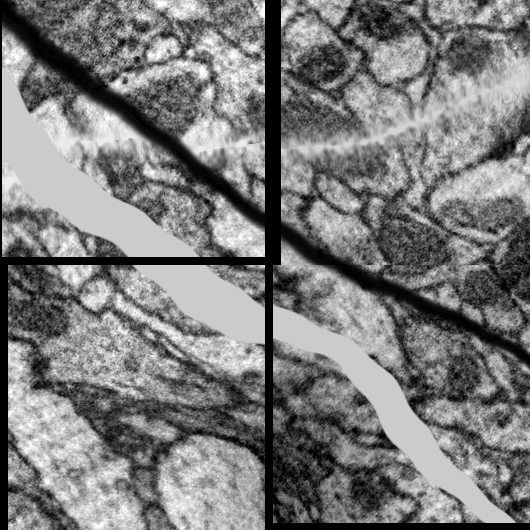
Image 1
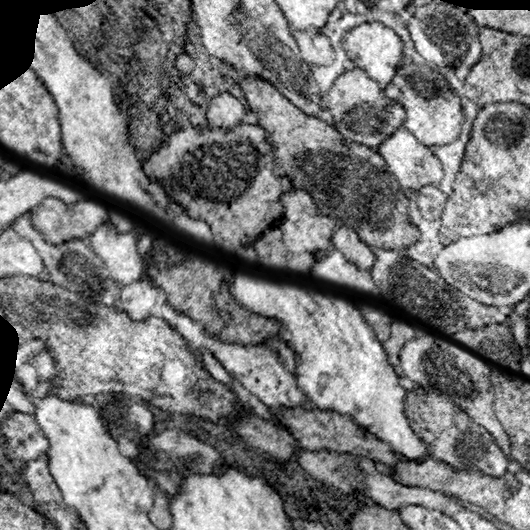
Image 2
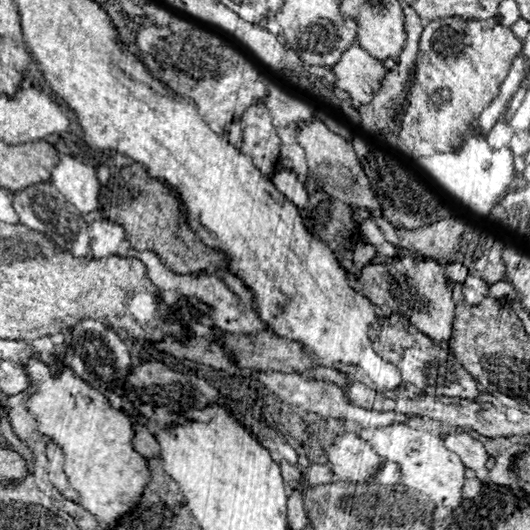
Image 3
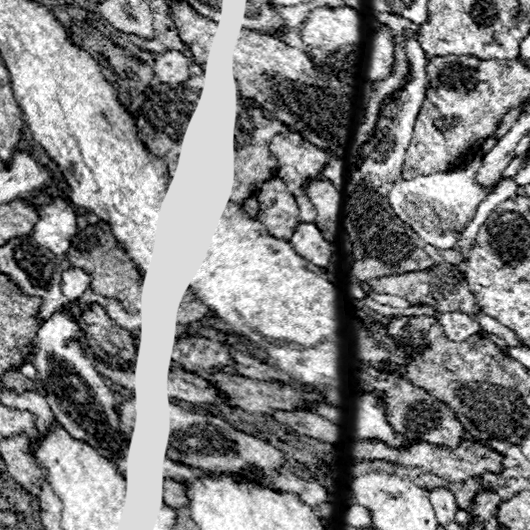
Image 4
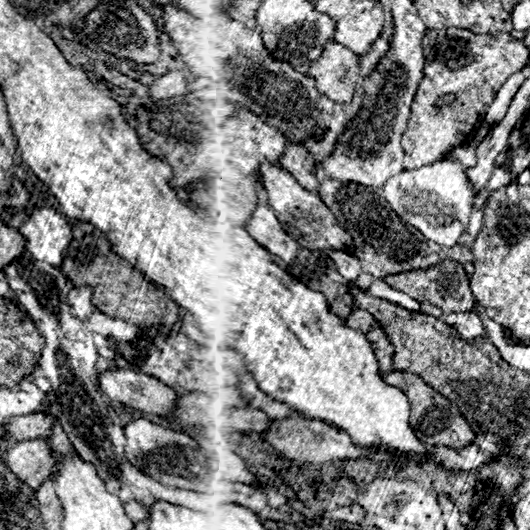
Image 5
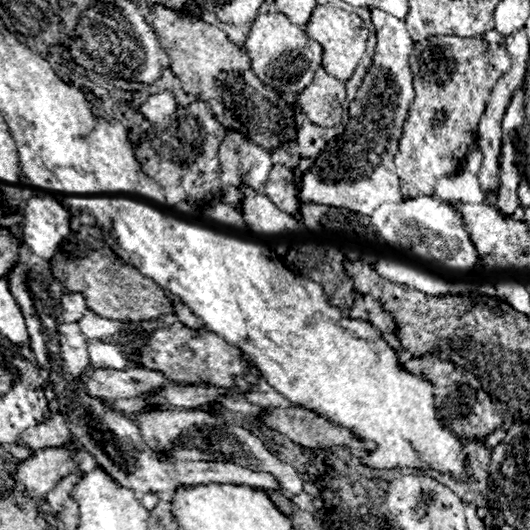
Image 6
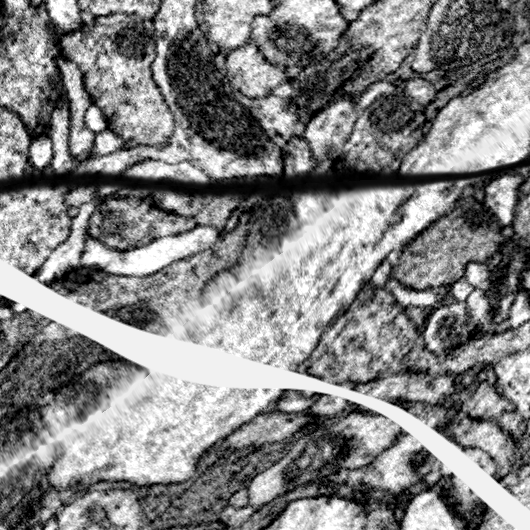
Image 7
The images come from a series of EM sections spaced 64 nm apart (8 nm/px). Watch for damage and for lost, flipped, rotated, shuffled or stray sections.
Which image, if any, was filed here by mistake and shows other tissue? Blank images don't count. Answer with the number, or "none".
none

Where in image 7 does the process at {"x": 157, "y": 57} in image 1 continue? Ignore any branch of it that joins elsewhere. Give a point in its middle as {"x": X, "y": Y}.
{"x": 420, "y": 89}

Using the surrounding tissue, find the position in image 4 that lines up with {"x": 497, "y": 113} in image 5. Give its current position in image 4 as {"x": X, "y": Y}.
{"x": 499, "y": 136}

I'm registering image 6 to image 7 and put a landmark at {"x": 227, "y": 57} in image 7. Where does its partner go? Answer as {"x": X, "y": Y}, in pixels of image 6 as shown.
{"x": 338, "y": 85}

